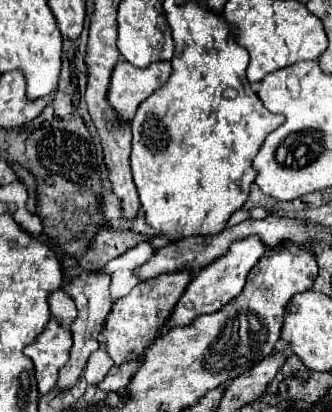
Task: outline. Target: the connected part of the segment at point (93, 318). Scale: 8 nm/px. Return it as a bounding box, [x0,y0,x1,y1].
[57,275,111,389]

